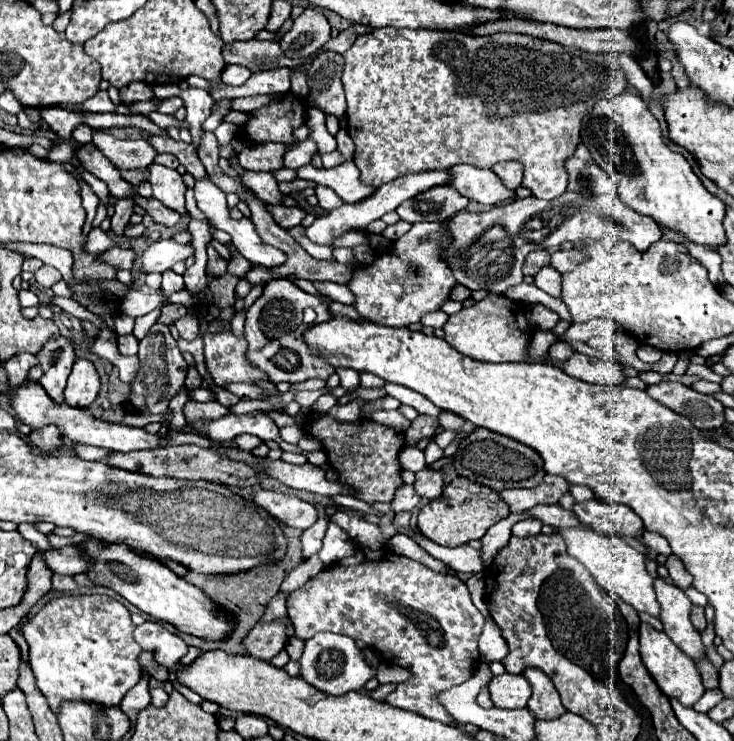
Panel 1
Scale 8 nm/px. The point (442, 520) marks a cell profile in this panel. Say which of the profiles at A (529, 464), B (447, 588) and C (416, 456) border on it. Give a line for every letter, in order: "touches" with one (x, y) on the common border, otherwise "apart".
A: touches (478, 483)
B: apart
C: apart

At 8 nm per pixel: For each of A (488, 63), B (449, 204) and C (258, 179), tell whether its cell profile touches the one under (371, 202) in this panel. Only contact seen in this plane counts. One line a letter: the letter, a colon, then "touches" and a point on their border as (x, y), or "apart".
A: touches (410, 173)
B: touches (419, 193)
C: apart

